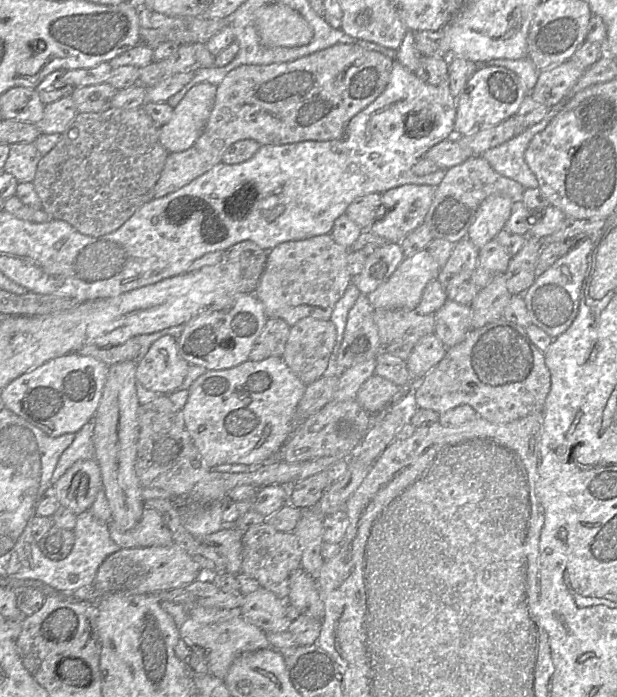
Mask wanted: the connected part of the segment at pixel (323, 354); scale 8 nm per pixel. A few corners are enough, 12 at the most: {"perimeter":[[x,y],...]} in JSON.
{"perimeter":[[330,320],[290,327],[282,358],[309,385],[335,341]]}

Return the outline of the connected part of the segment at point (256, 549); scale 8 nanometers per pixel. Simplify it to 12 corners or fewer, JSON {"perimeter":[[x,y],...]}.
{"perimeter":[[243,532],[241,572],[279,598],[301,568],[295,532]]}

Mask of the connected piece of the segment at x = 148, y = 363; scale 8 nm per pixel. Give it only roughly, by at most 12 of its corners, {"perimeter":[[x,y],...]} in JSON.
{"perimeter":[[157,339],[137,361],[136,381],[170,394],[189,366],[177,340]]}

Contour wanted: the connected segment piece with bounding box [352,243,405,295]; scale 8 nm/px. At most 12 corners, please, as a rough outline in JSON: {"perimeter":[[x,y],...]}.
{"perimeter":[[385,243],[352,277],[368,295],[387,281],[405,258],[400,243]]}

